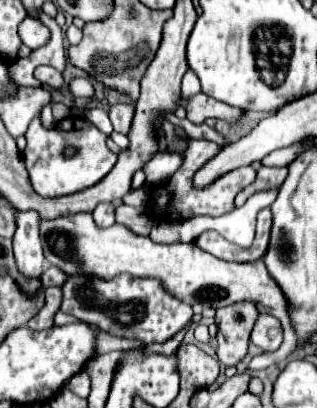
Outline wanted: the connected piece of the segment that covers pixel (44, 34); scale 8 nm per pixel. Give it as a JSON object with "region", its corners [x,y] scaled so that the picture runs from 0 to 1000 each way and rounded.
{"region":[[[79,42],[73,56],[60,61],[60,91],[85,115],[123,120],[155,100],[155,71],[123,47]]]}

